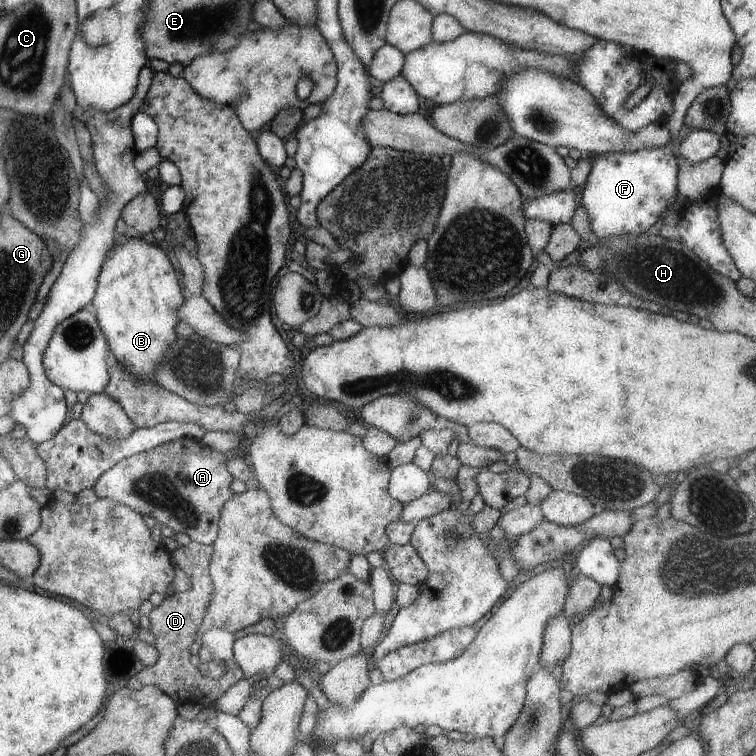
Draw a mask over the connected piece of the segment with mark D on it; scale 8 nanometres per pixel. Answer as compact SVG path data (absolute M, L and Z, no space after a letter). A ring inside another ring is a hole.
M191 541L169 553L172 564L184 570L190 577L192 586L188 591L166 596L163 603L150 612L149 617L152 623L150 632L155 636L153 645L158 649L159 657L149 667L142 667L142 670L129 680L128 688L137 691L144 686L154 685L172 698L177 706L194 701L202 704L203 707L208 707L216 703L233 684L245 678L240 665L232 663L226 670L226 674L222 676L222 680L208 680L200 676L200 671L190 660L190 644L196 640L203 614L213 598L213 580L209 571L213 548L212 545Z

